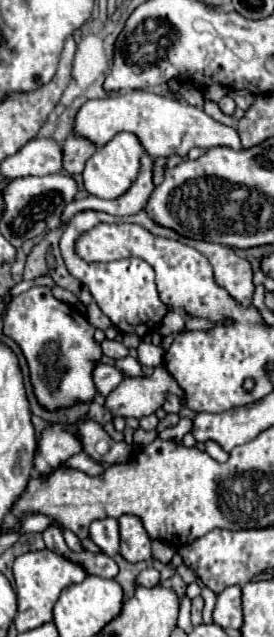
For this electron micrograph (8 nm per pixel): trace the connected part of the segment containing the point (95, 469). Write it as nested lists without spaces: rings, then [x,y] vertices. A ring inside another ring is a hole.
[[[80,452],[76,456],[72,456],[64,466],[70,466],[70,468],[76,468],[76,470],[82,470],[84,474],[90,474],[90,476],[98,476],[104,472],[104,466],[96,460],[92,460],[88,454]]]

